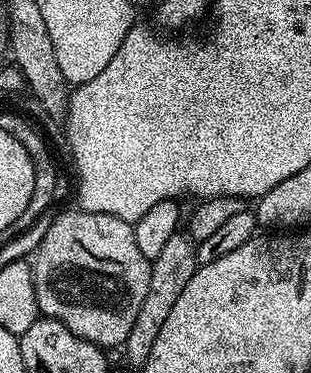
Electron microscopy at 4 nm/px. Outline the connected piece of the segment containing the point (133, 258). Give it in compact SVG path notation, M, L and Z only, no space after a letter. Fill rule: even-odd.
M72 210L63 212L46 229L31 258L37 310L44 318L67 325L75 337L83 337L102 349L120 348L127 341L127 333L131 333L131 325L135 325L143 297L147 297L151 285L151 261L139 253L132 223L103 213Z

